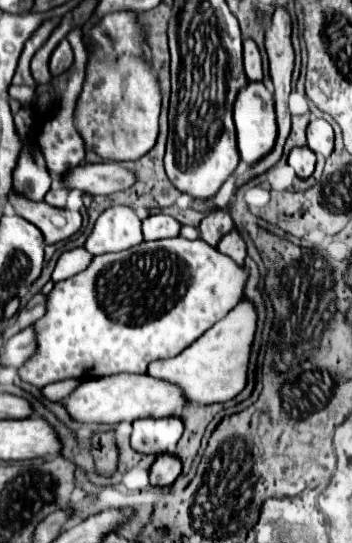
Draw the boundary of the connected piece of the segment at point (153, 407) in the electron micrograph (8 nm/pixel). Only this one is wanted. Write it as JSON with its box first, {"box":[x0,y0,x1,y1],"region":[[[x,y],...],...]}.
{"box":[64,375,186,423],"region":[[[110,375],[82,381],[64,401],[68,415],[78,423],[120,423],[120,421],[136,421],[142,417],[170,417],[176,409],[182,409],[186,401],[178,387],[170,387],[170,383],[162,383],[150,375]]]}

